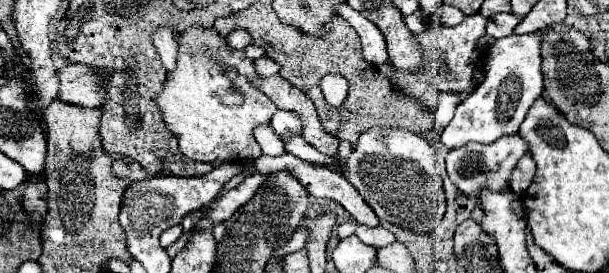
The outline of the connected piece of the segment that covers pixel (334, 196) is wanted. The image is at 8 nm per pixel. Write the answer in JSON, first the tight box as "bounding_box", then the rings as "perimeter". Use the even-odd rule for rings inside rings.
{"bounding_box":[255,154,379,226],"perimeter":[[[281,154],[277,158],[271,158],[271,156],[259,156],[255,160],[255,170],[261,172],[261,174],[271,174],[271,172],[279,172],[279,170],[289,170],[291,174],[295,174],[299,178],[299,182],[307,188],[307,192],[313,196],[313,198],[329,198],[329,200],[335,200],[337,204],[341,204],[355,220],[357,224],[365,224],[365,226],[379,226],[379,218],[375,216],[375,212],[371,210],[371,206],[361,198],[361,194],[357,192],[357,188],[347,180],[343,178],[337,170],[329,170],[327,166],[313,166],[309,162],[303,162],[291,154]]]}

